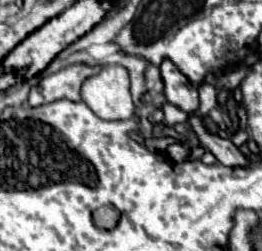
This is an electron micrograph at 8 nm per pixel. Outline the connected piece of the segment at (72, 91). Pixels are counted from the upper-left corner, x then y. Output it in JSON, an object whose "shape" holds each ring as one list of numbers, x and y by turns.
{"shape":[[78,64,78,66,62,68,56,74,42,76,40,82,36,86,32,86,28,104,42,106,42,104,56,102,62,98,78,102,80,100,80,82,84,82,84,78,88,78,88,74,96,74,96,70,88,70,88,66]]}

